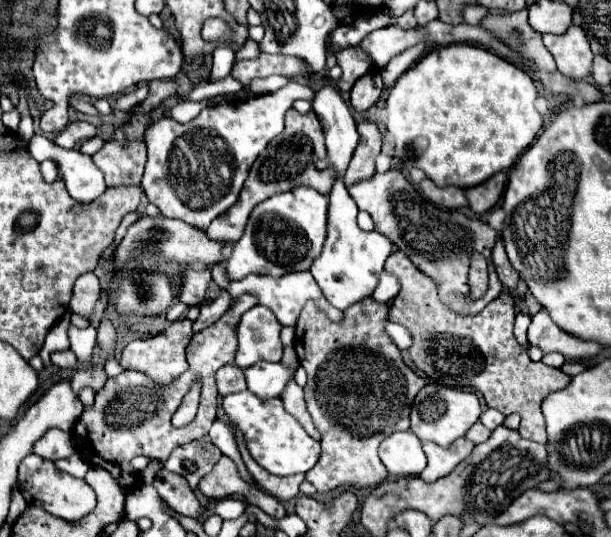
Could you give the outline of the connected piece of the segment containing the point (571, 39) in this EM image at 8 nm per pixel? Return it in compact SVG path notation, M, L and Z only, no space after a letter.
M571 25L565 35L543 35L543 43L553 55L559 73L569 79L583 79L589 75L593 53L581 27Z

